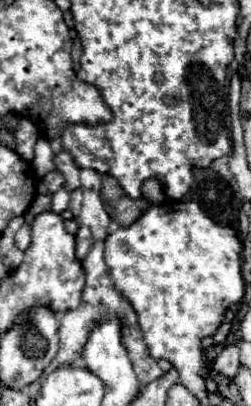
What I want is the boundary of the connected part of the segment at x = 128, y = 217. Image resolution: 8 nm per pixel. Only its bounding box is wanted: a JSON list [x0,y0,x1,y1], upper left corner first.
[101,175,149,227]

